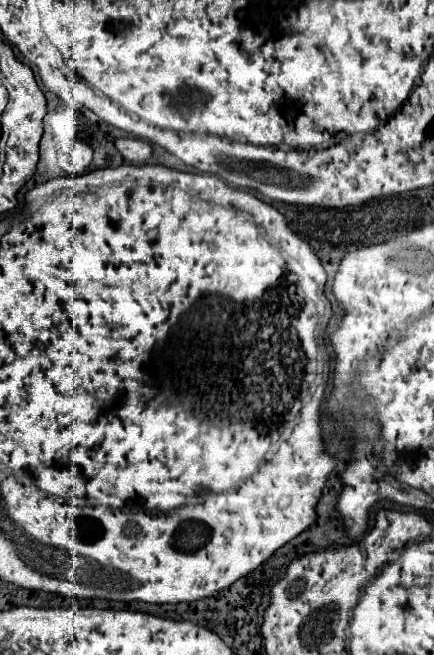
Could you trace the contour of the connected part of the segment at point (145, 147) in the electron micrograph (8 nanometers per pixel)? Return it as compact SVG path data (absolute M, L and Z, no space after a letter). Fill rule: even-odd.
M124 137L124 139L116 141L116 147L122 153L122 157L132 163L146 163L152 157L152 145L142 139Z

